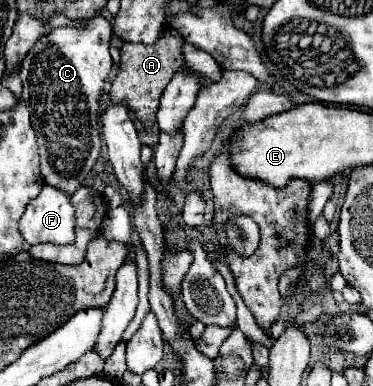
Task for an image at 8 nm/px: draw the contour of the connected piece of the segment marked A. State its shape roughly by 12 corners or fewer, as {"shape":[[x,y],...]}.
{"shape":[[185,39],[125,43],[111,85],[143,145],[157,145],[155,113]]}

